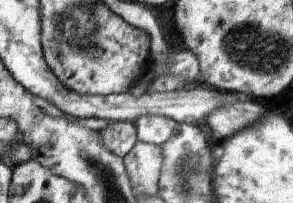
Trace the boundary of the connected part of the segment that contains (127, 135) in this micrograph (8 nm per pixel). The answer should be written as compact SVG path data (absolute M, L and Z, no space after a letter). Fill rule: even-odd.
M109 121L108 126L97 132L102 145L121 158L139 142L136 126L131 121Z

